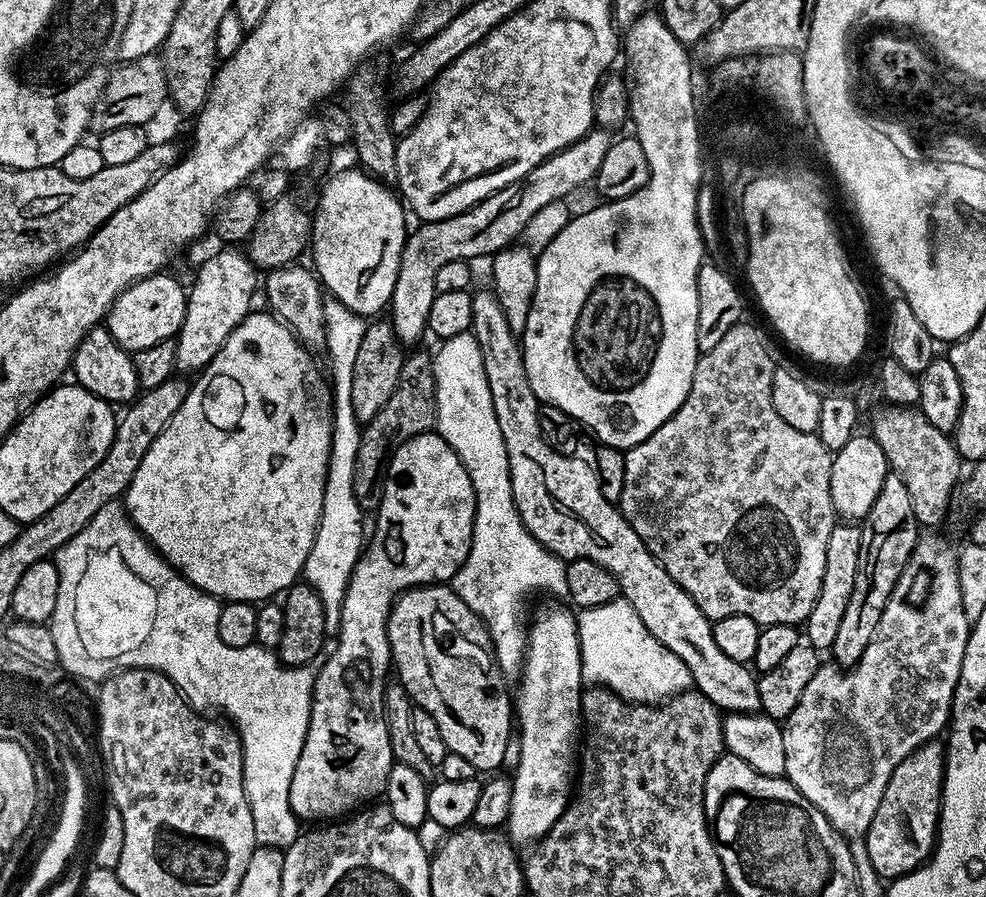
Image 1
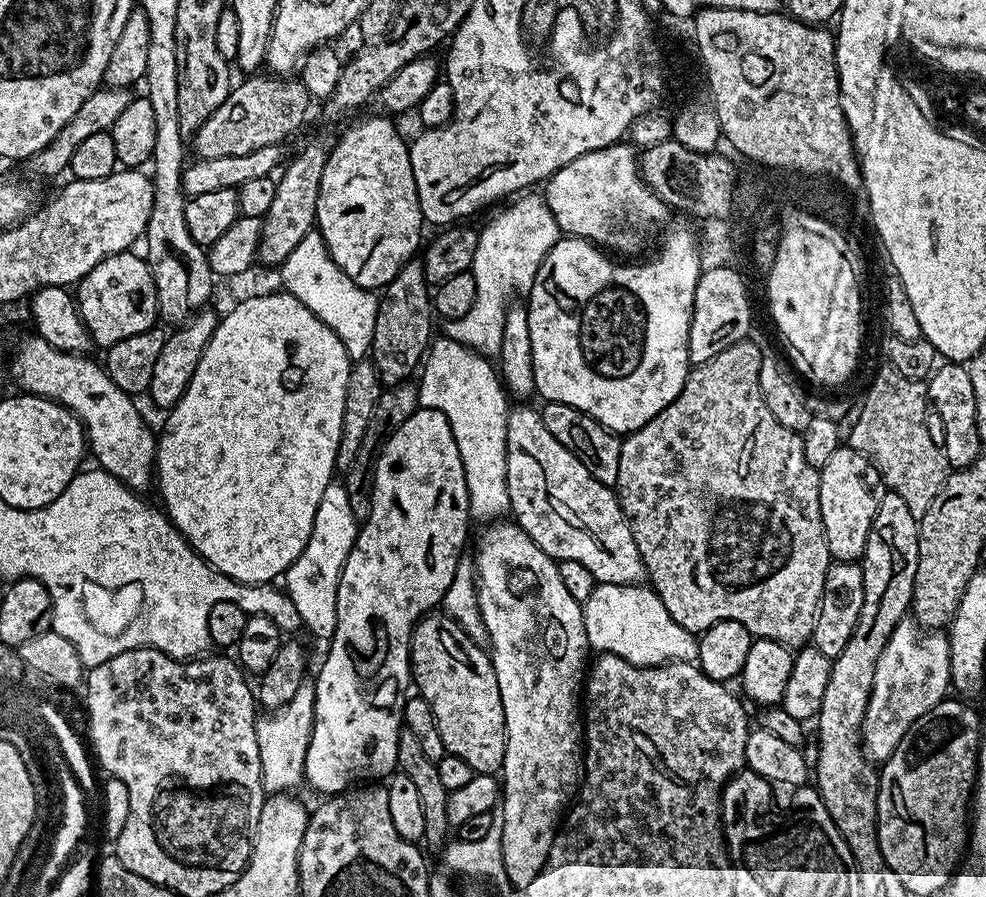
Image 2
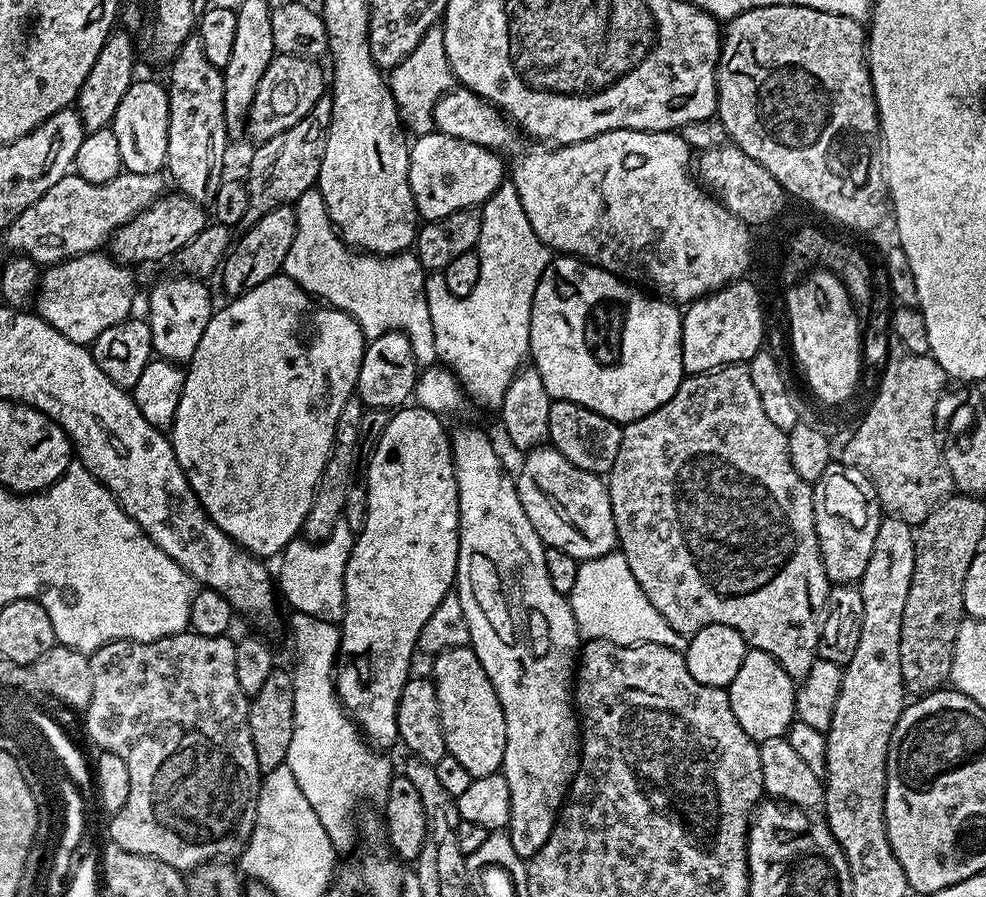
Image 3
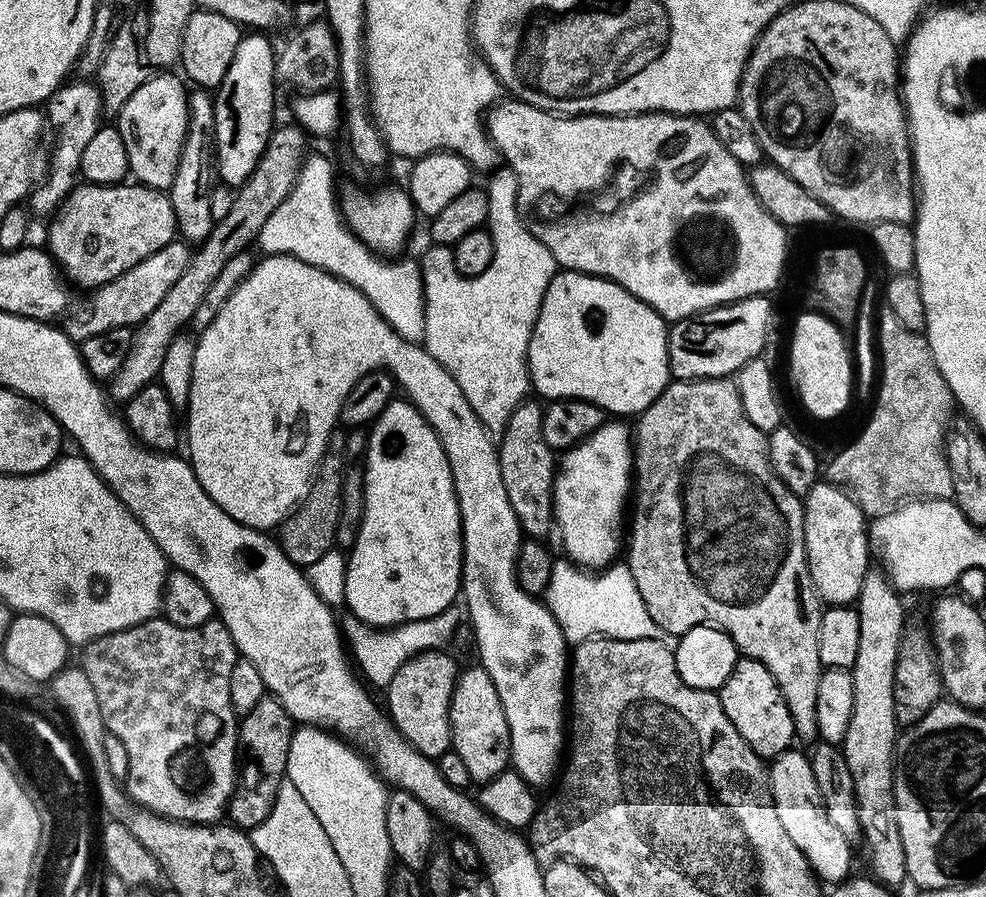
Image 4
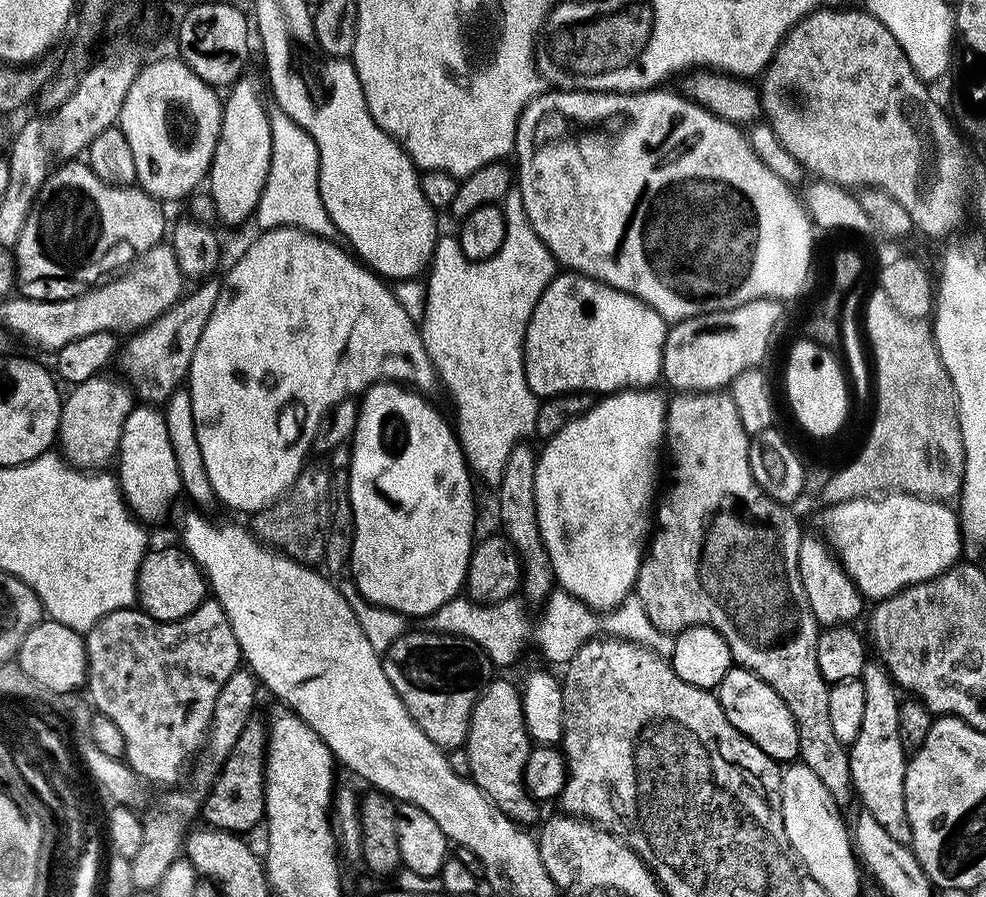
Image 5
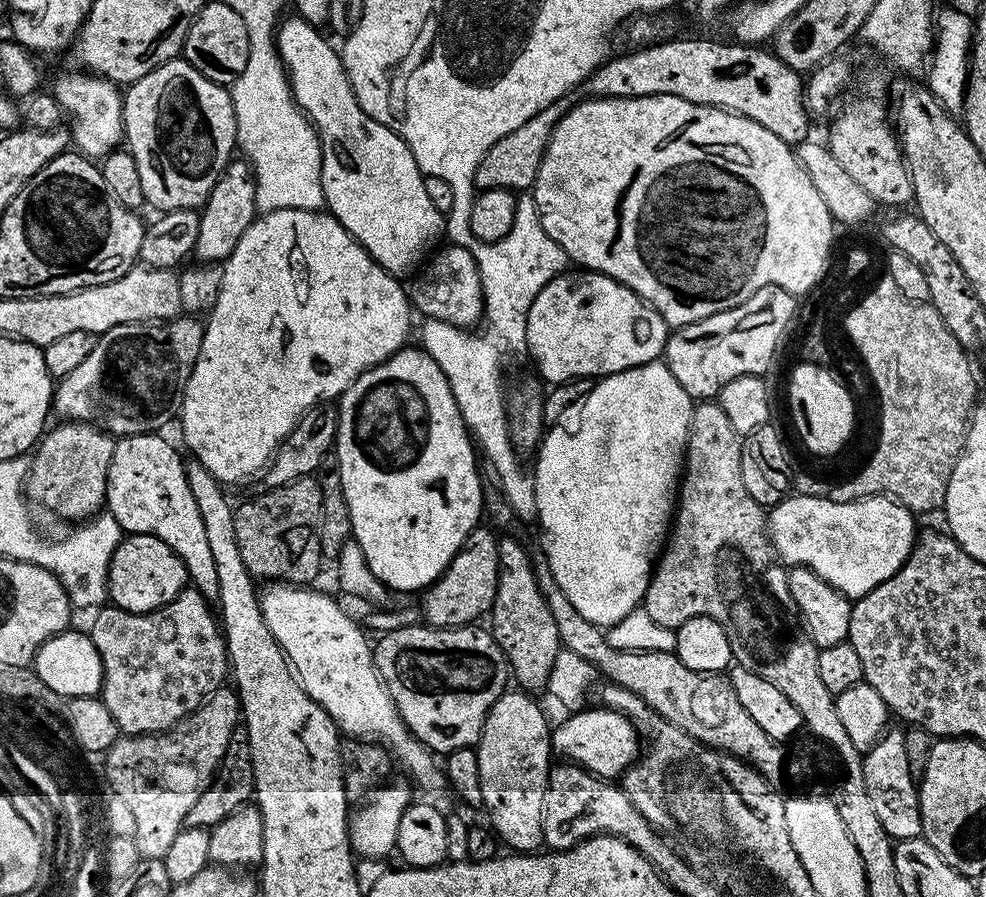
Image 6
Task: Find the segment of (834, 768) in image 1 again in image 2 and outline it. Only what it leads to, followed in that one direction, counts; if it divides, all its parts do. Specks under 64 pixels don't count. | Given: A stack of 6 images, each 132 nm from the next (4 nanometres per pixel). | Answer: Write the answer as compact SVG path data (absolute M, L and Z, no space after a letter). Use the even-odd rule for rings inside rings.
M915 619L900 620L894 634L890 634L878 660L878 666L874 670L872 697L868 700L864 715L862 744L867 755L876 762L888 760L890 754L894 754L898 742L902 742L906 730L910 730L910 726L914 726L914 722L918 722L922 714L934 710L934 706L938 706L938 702L945 700L950 692L952 675L950 674L950 646L947 635L940 630L920 632L919 627L921 628L921 625Z

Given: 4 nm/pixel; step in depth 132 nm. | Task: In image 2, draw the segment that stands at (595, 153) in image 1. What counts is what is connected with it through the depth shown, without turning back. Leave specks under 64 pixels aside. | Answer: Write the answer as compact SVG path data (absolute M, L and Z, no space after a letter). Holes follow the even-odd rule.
M413 258L400 268L399 274L389 284L384 285L374 322L370 359L385 385L405 383L411 377L408 375L421 367L433 339L432 320L434 309L430 285L424 278L423 263Z

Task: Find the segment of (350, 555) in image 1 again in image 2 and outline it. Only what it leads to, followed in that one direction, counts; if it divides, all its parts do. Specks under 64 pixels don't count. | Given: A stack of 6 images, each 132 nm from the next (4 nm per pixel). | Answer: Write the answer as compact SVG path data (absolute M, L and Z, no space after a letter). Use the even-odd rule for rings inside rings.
M313 230L294 246L290 258L279 265L278 272L284 279L283 291L289 292L302 306L314 313L338 338L342 338L342 346L346 346L349 360L363 360L369 355L374 334L374 322L378 314L380 300L375 291L358 286L334 262L328 253L326 242L320 237L319 231ZM343 483L328 484L326 490L322 490L322 502L318 502L318 510L314 510L310 538L302 554L298 554L296 561L282 577L283 587L298 609L301 625L305 629L308 627L309 634L323 642L331 641L338 626L338 586L346 558L350 558L350 550L354 550L359 533L360 524L354 518L354 510L350 510L350 498Z

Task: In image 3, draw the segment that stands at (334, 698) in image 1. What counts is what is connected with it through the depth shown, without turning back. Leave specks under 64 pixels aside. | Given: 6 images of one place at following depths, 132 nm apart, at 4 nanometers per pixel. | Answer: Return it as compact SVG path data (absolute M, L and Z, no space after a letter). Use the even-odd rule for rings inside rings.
M405 406L392 412L392 421L386 426L386 430L380 435L380 440L371 449L372 461L368 464L368 480L366 487L368 490L368 513L364 519L364 528L355 537L352 553L346 562L346 574L344 575L344 619L340 628L340 650L346 657L352 659L352 664L356 667L356 672L360 677L357 680L339 681L338 695L347 711L365 729L368 728L388 728L396 727L396 707L400 701L402 690L406 682L410 679L408 672L412 668L412 651L417 651L420 642L420 631L422 626L434 614L434 610L442 602L442 598L453 591L456 578L456 563L458 562L458 546L460 545L460 507L458 506L458 490L456 489L456 467L452 464L452 441L449 433L444 433L444 424L437 413L429 408L419 406Z

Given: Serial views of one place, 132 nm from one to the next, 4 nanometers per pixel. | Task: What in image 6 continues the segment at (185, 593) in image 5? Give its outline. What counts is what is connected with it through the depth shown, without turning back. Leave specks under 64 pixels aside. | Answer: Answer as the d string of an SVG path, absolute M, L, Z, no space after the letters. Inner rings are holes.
M128 534L121 539L120 545L114 550L114 558L110 558L107 599L115 607L127 612L159 612L162 606L171 602L183 588L189 587L189 584L188 571L182 558L178 558L178 554L174 554L174 550L166 546L166 542L146 534L137 536Z

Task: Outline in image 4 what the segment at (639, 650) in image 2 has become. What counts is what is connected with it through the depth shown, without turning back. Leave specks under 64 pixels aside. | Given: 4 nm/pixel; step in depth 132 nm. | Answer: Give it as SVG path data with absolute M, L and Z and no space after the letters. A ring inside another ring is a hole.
M553 563L546 589L546 607L564 632L564 639L576 642L589 636L613 636L616 640L658 640L665 635L644 604L638 586L627 571L585 570L571 563Z

